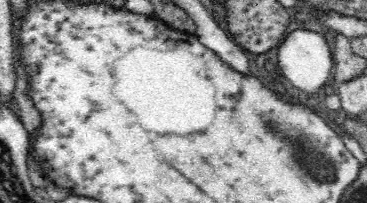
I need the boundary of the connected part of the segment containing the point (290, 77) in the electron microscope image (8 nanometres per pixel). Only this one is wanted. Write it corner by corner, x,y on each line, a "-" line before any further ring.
295,29
286,33
285,38
279,43
277,51
277,63
282,78
290,82
299,91
307,94
317,94
320,88
328,82
332,68
335,67
332,50
328,45
325,34
310,29

